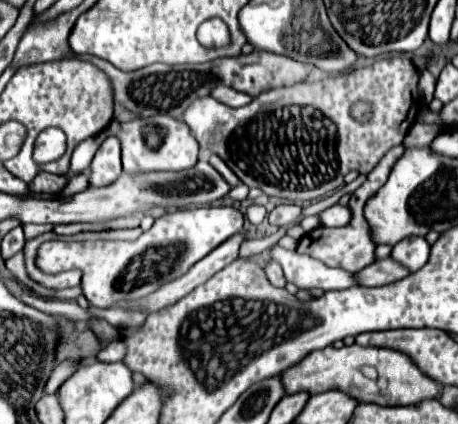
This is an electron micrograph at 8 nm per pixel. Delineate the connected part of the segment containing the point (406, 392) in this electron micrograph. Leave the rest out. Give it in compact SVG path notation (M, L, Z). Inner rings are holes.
M356 343L350 347L326 347L310 353L298 365L286 369L282 373L282 381L286 395L298 391L310 391L312 395L316 395L330 389L340 389L362 403L376 405L414 405L424 399L438 399L442 393L440 385L422 369L418 369L418 365L414 365L414 361L406 353L384 347L362 347ZM366 367L374 369L374 377L368 377L364 373Z

